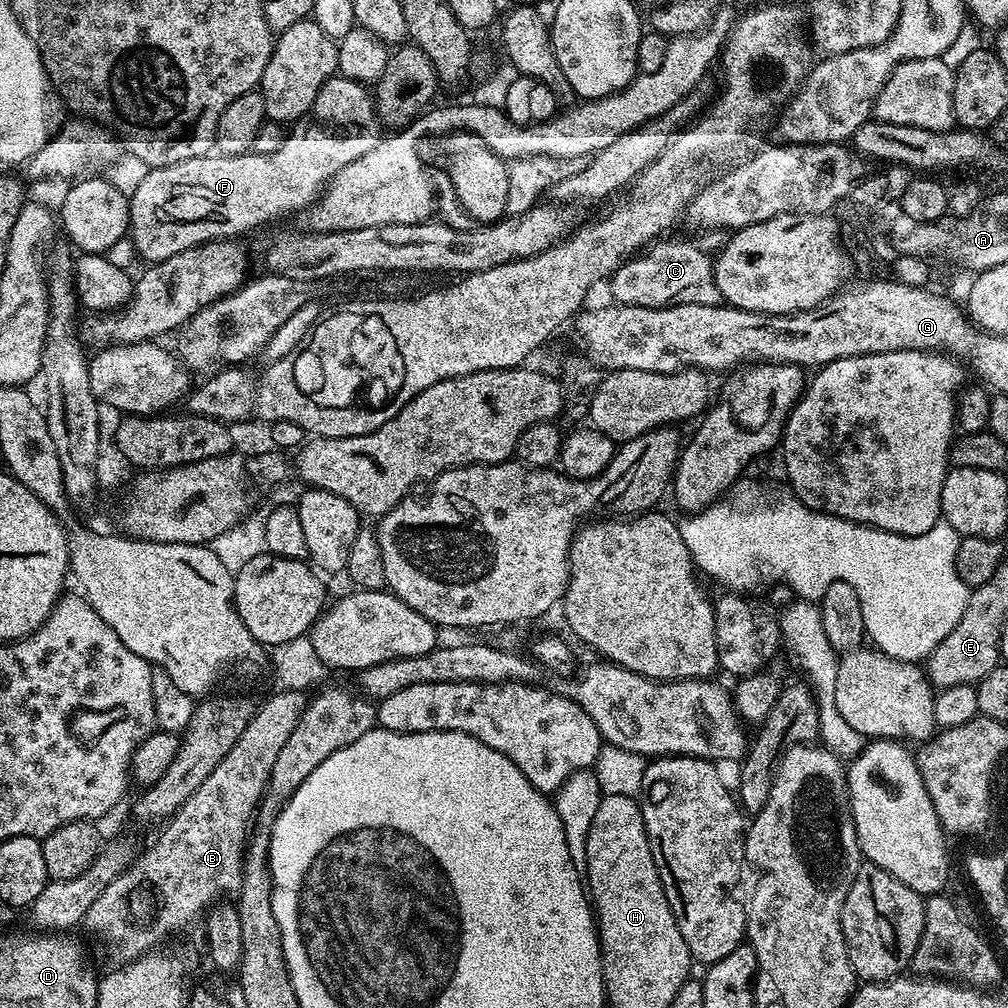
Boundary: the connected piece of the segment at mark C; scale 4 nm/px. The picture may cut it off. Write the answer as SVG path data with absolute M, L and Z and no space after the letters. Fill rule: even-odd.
M661 239L643 254L625 260L624 265L611 276L610 285L612 284L612 296L616 304L668 308L671 304L714 306L721 303L713 253L708 253L707 246L696 240L668 239Z

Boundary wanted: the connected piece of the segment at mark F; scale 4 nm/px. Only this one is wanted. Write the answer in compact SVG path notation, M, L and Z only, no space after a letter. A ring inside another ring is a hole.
M339 74L330 77L318 90L314 106L303 120L291 125L282 146L274 154L258 154L251 151L243 156L209 154L198 158L186 158L186 162L171 164L165 168L153 168L146 174L138 190L130 197L130 240L142 259L161 264L166 258L209 240L240 238L243 232L268 224L279 216L291 212L303 213L316 203L328 181L352 162L358 162L364 154L374 150L382 138L382 125L376 113L373 93L363 83L352 81Z

